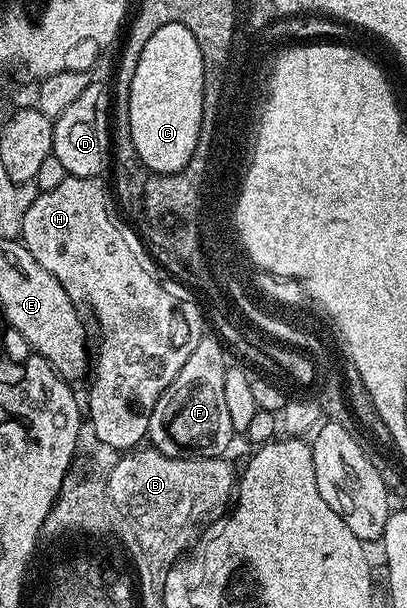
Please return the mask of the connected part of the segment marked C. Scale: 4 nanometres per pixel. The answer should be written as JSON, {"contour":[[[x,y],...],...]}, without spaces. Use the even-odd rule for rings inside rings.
{"contour":[[[174,23],[161,25],[161,27],[156,30],[156,33],[153,33],[152,37],[148,39],[148,43],[144,45],[144,51],[140,53],[139,60],[136,61],[136,77],[132,77],[131,97],[128,101],[128,121],[130,122],[130,138],[128,143],[129,146],[134,146],[134,151],[138,154],[139,161],[147,167],[147,172],[153,173],[155,176],[174,174],[178,170],[184,169],[184,167],[189,164],[189,159],[193,155],[193,150],[196,149],[197,139],[200,137],[203,101],[204,61],[202,60],[200,46],[198,46],[196,38],[194,38],[191,30],[186,28],[184,24]]]}

